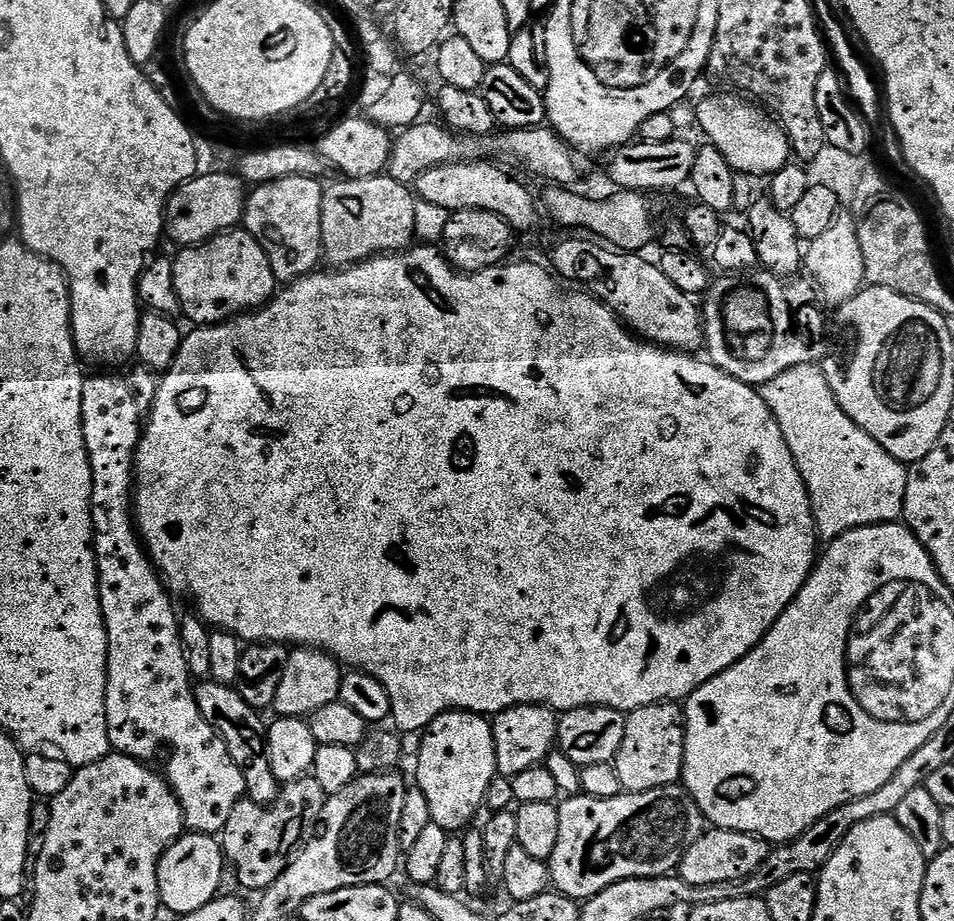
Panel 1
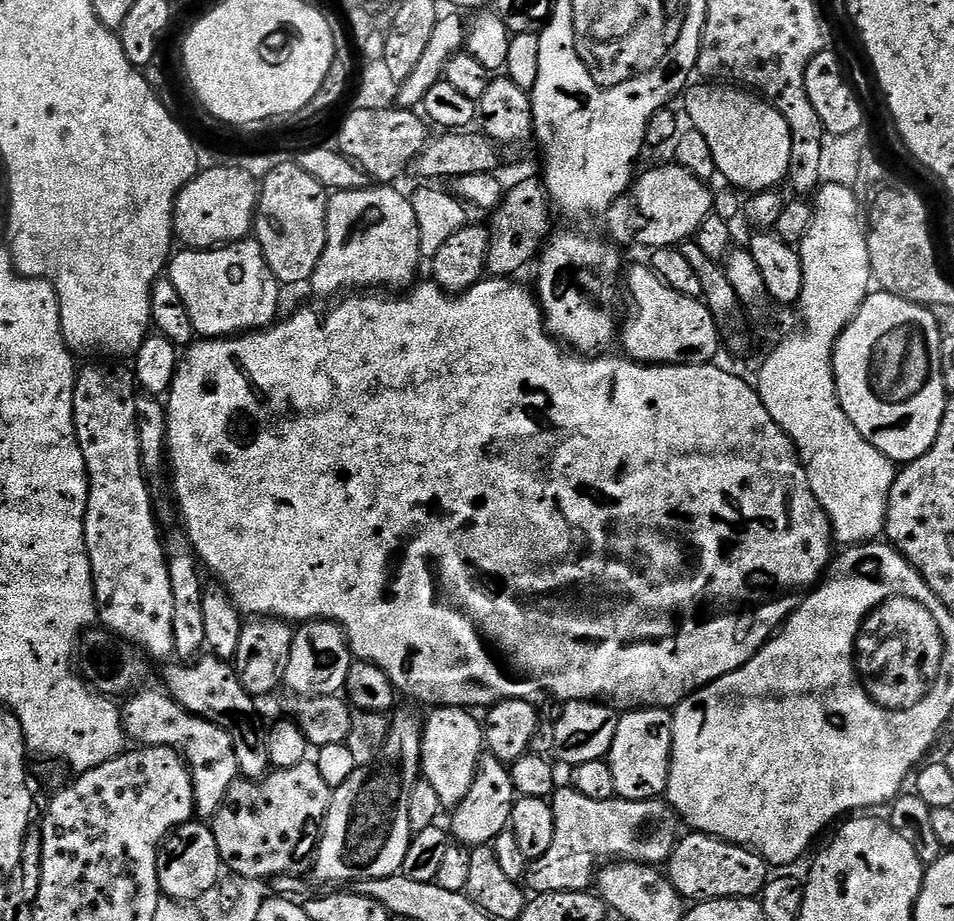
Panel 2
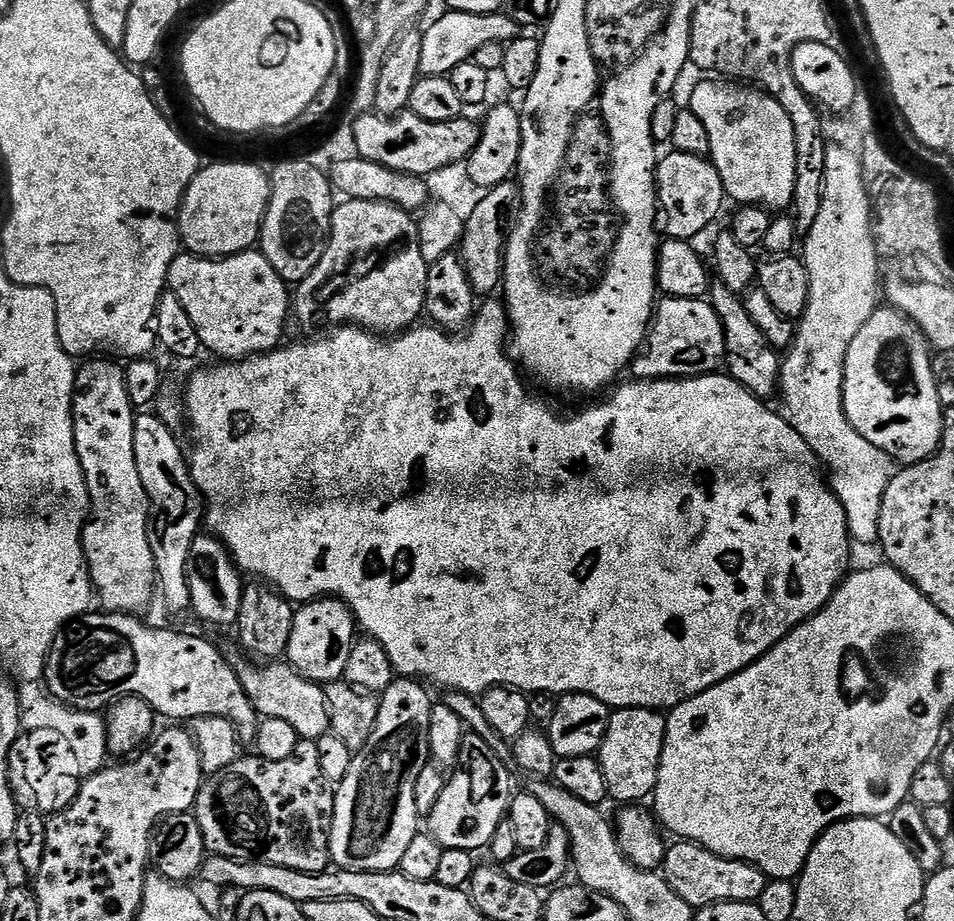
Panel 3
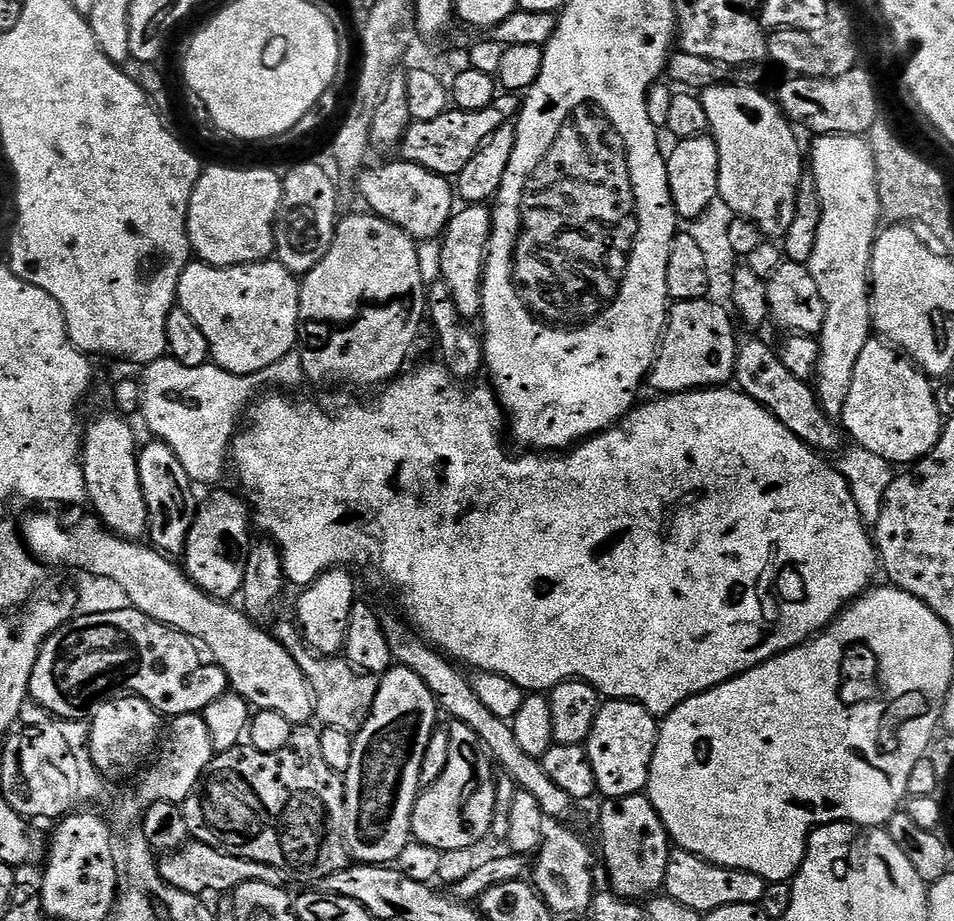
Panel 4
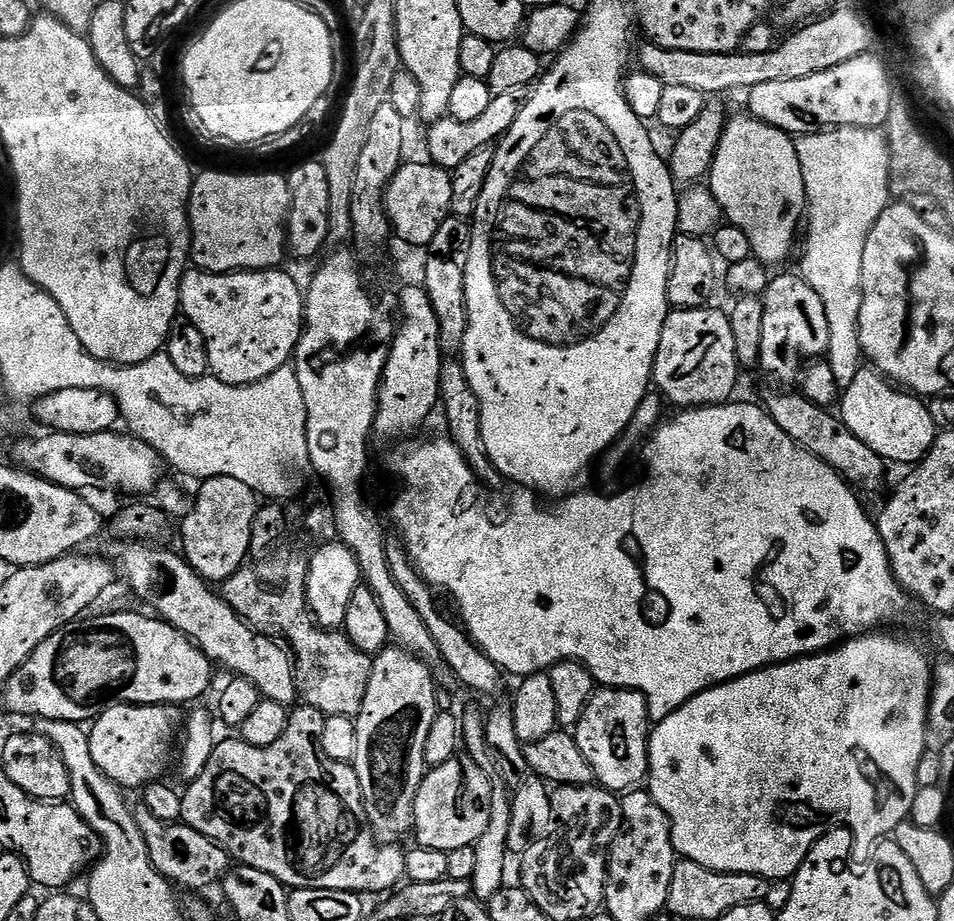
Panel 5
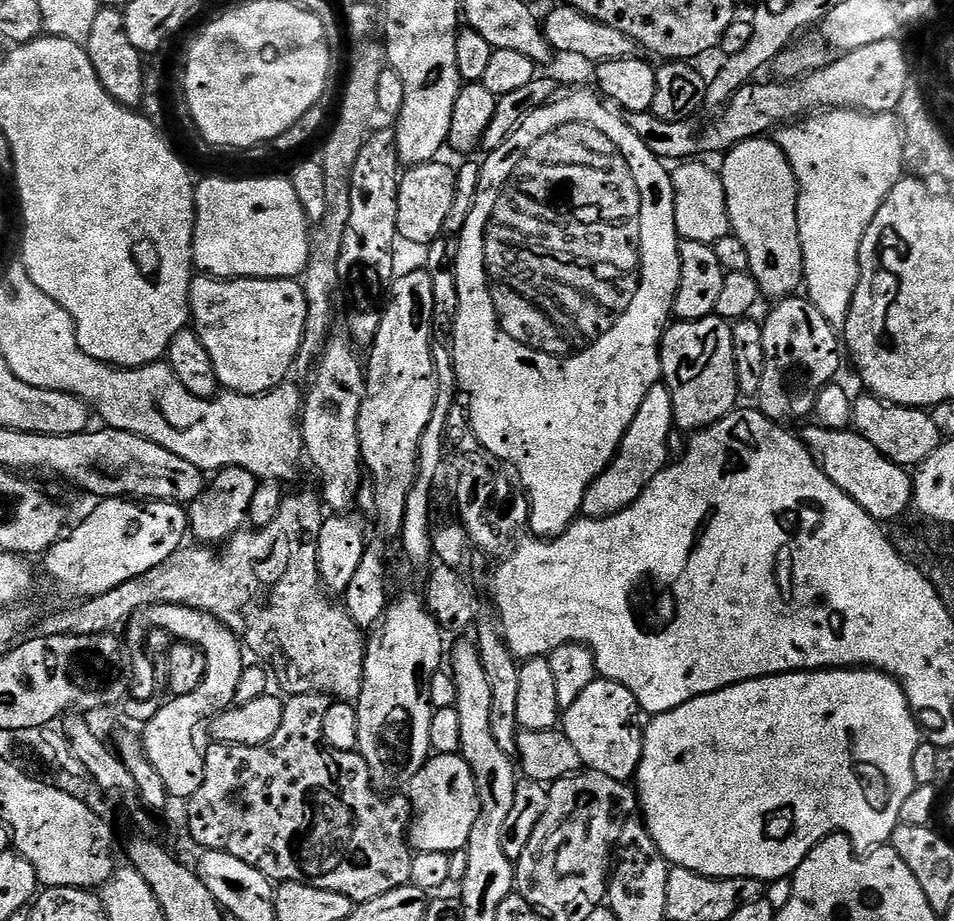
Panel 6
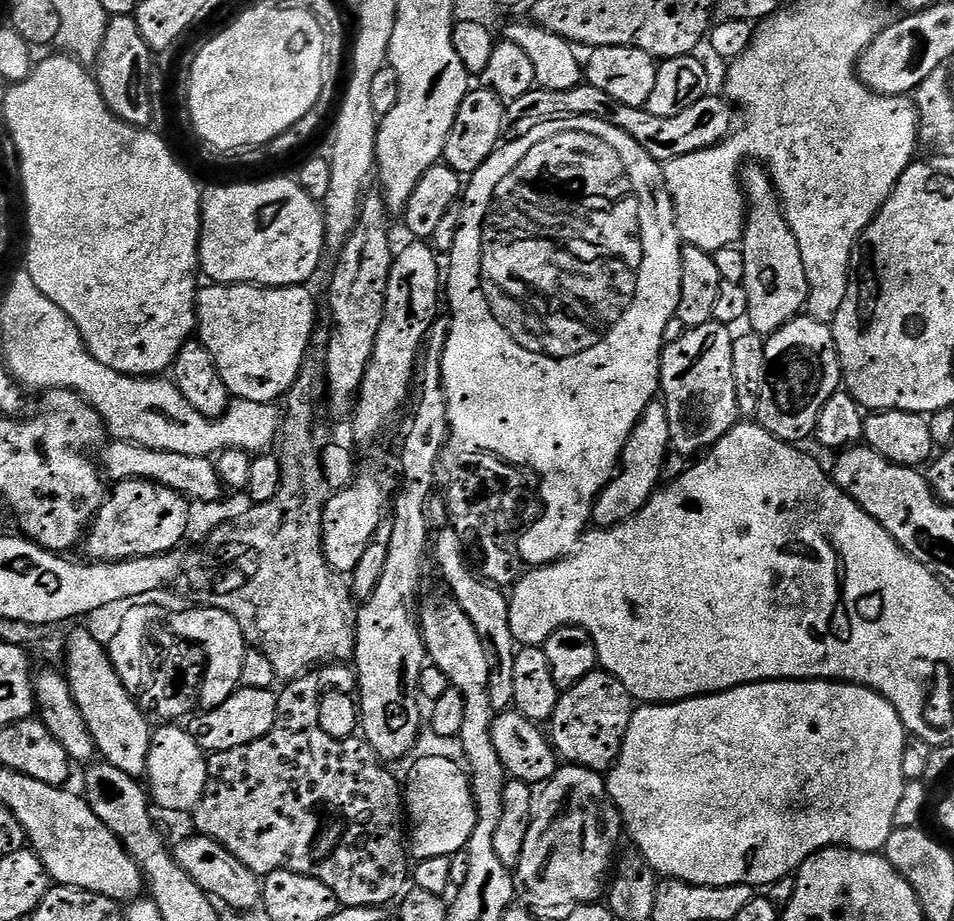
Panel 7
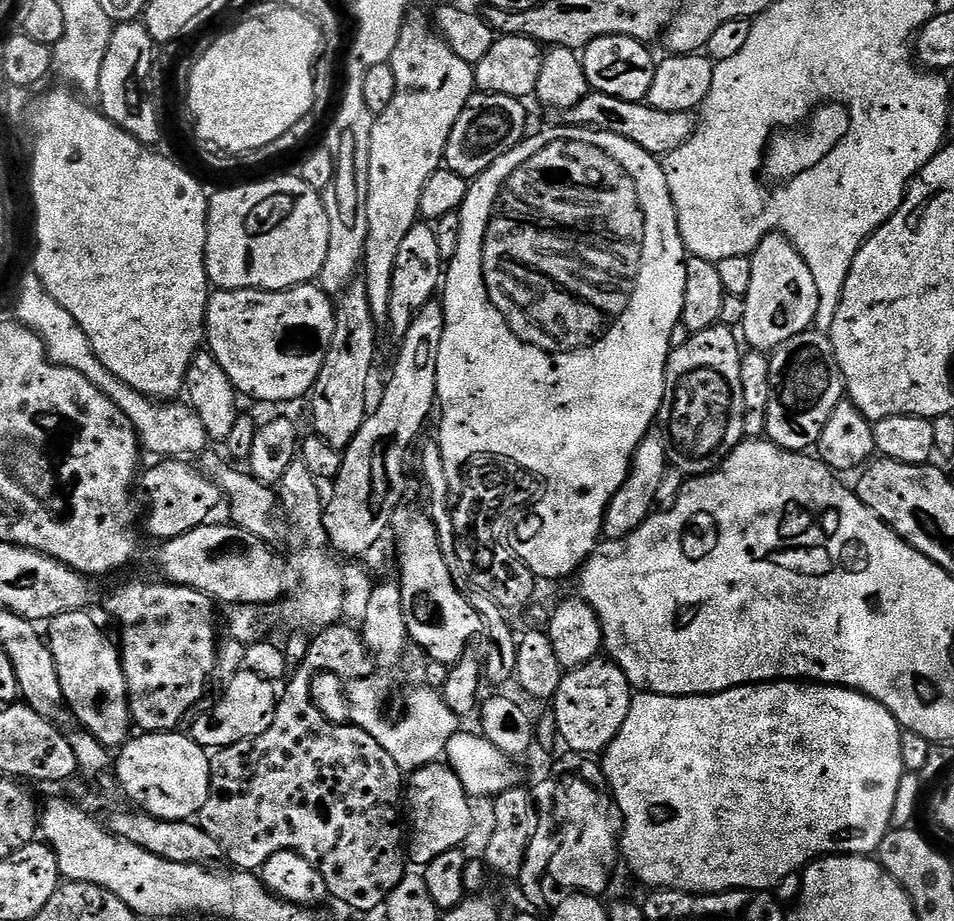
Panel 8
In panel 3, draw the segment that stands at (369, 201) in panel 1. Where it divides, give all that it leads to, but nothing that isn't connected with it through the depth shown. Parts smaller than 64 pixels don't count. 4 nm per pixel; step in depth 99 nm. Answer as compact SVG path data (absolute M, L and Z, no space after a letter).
M349 200L337 203L332 210L332 233L326 246L326 254L322 254L322 262L310 270L310 274L301 284L294 288L294 312L300 315L304 324L316 324L320 316L331 326L355 326L365 330L371 330L377 334L399 334L415 325L419 316L425 315L424 299L426 298L426 278L428 277L428 266L426 259L422 258L422 251L419 245L419 223L414 219L413 213L404 212L395 208L393 204L386 202L366 202L365 200Z

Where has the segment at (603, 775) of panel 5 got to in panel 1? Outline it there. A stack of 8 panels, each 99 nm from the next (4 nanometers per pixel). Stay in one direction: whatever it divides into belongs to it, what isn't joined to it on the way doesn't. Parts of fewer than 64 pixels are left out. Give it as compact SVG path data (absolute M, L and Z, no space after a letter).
M676 702L635 708L626 716L626 738L615 758L624 792L649 792L681 783L684 774L684 709Z

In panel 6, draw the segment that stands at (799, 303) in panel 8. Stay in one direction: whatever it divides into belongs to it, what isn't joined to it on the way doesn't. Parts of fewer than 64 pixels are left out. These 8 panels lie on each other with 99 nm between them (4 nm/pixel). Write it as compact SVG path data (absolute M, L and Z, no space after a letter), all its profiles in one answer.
M757 138L742 142L731 148L723 160L724 165L719 165L718 175L726 194L731 235L736 236L738 242L742 242L742 246L746 246L746 251L750 253L748 271L758 282L761 297L768 299L769 296L772 302L779 302L793 295L799 289L796 287L804 284L804 251L798 234L800 187L796 175L786 154L772 138Z

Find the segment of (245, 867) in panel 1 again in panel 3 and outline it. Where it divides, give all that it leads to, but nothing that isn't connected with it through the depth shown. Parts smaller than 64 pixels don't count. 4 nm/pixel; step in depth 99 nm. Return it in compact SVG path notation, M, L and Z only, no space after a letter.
M301 740L294 754L290 754L290 758L282 758L282 762L270 762L255 754L244 754L226 766L226 770L211 773L200 785L194 815L205 849L212 856L286 866L286 870L299 872L322 872L330 864L328 835L332 829L335 801L333 785L322 774L322 766L318 766L316 741Z

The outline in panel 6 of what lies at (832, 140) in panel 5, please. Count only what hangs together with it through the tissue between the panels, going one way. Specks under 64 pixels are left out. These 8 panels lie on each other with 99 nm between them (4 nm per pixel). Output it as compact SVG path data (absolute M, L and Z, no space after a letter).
M834 108L801 119L795 126L781 127L774 139L786 154L800 187L798 234L804 251L807 299L818 306L822 318L826 318L832 328L843 330L860 281L862 238L870 222L874 222L874 214L878 214L882 202L905 171L902 129L897 117L892 114L869 114L855 108Z

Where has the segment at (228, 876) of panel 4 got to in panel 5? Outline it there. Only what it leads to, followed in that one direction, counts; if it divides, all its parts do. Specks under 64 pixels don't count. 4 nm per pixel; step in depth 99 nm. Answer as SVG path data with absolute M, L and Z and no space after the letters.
M143 804L137 805L136 808L132 813L135 824L142 830L151 864L158 869L165 880L176 886L181 884L184 888L208 888L229 871L228 853L222 851L214 842L210 842L210 838L198 834L183 822L162 823Z

